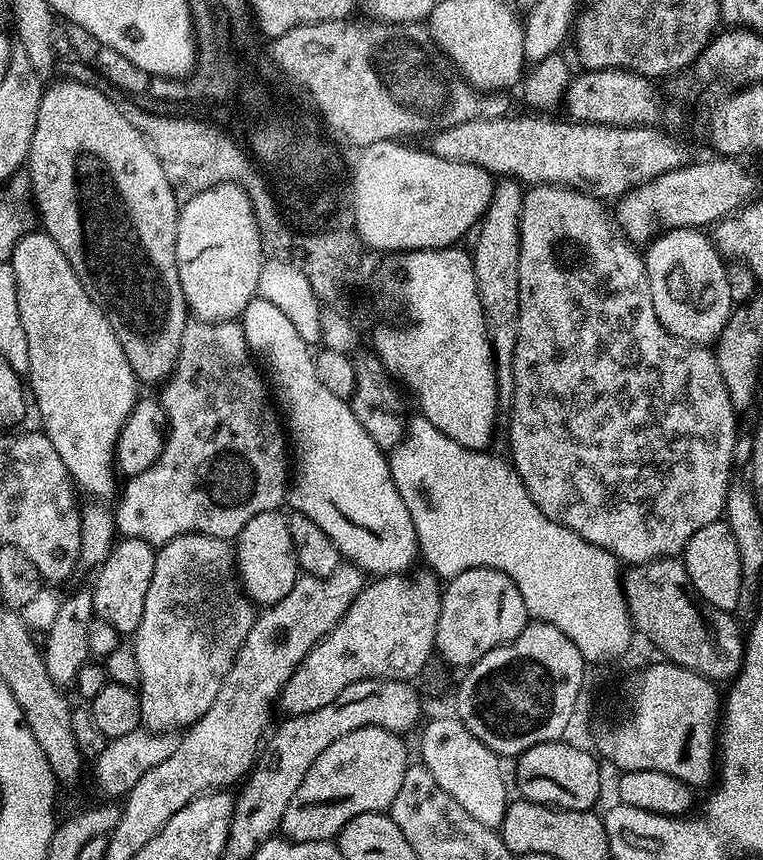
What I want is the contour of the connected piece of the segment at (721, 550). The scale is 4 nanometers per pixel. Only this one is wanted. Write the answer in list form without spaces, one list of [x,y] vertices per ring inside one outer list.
[[[719,520],[698,530],[682,553],[685,575],[693,591],[709,606],[720,611],[735,611],[745,585],[741,555],[727,521]]]

